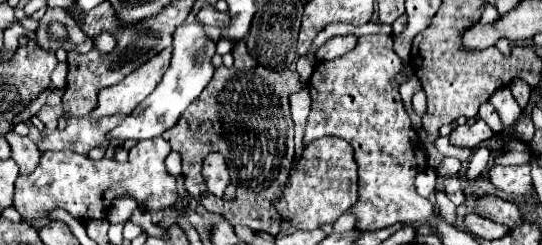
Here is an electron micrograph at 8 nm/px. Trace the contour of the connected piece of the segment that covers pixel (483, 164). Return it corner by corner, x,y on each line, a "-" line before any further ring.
480,147
472,156
472,161
466,171
467,178
473,176
480,176
480,174
486,169
490,156
490,150
485,147

